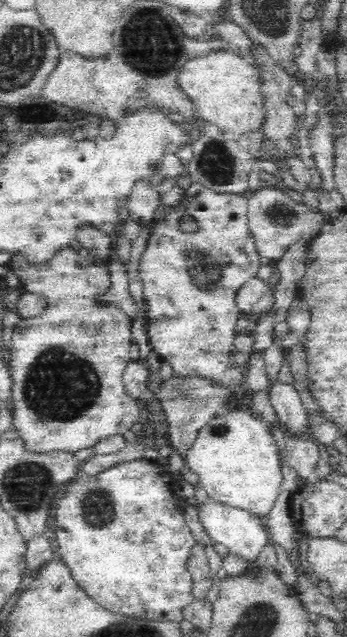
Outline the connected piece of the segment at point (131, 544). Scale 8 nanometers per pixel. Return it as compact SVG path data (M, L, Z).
M143 457L128 460L119 464L111 465L94 475L77 475L77 478L67 483L67 488L61 498L57 498L57 512L55 512L54 526L57 530L58 554L61 554L61 562L67 566L77 585L91 597L96 604L114 614L125 614L125 616L137 616L151 621L183 621L183 610L191 602L194 602L192 594L192 575L188 570L190 556L193 548L197 545L196 537L191 533L183 516L183 507L180 507L173 495L177 485L173 481L167 467L159 465L155 460Z

